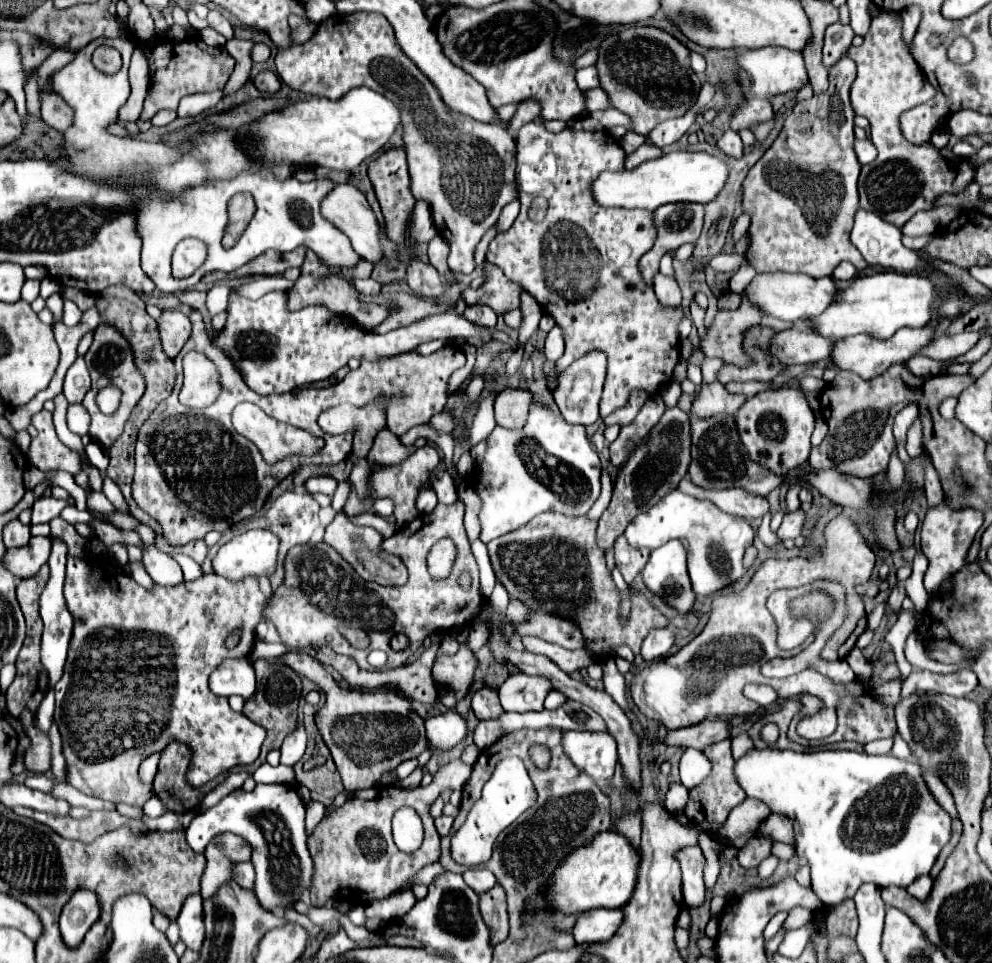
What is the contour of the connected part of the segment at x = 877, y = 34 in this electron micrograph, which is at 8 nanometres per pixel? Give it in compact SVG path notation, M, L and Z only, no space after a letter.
M881 12L871 22L871 28L861 46L849 46L847 56L857 64L857 78L851 84L851 106L857 116L865 116L871 122L871 142L877 148L877 158L871 164L861 166L859 196L861 208L883 216L889 224L901 226L915 212L931 210L933 200L943 192L963 192L975 178L975 170L969 164L969 174L963 172L961 160L953 164L951 150L937 150L931 142L915 146L909 144L899 128L899 116L907 108L927 102L935 95L934 87L919 72L913 58L905 50L901 40L901 22L893 12Z

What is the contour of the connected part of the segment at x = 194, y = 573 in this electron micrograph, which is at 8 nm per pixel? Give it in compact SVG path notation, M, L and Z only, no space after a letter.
M171 552L169 556L171 556L179 566L181 566L181 570L183 570L183 574L185 574L185 580L195 580L195 578L203 576L203 572L201 572L199 564L197 564L195 560L191 560L189 556L179 554L179 552Z

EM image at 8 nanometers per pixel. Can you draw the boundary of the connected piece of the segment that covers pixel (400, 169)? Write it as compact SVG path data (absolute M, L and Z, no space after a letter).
M389 148L387 152L379 154L375 160L371 160L369 164L369 178L373 182L377 200L381 204L381 212L385 218L385 228L387 228L387 236L395 242L403 242L405 234L407 234L407 216L411 212L413 206L413 194L409 188L409 172L407 172L407 158L405 158L405 150L403 148Z

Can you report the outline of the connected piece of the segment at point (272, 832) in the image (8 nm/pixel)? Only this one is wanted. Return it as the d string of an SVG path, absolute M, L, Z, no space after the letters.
M257 784L253 792L235 790L227 794L217 806L199 812L185 830L185 838L195 852L203 852L209 840L223 832L237 834L253 846L253 892L265 910L273 912L277 908L291 908L301 898L301 894L311 888L313 860L307 850L305 802L297 794L295 786Z

